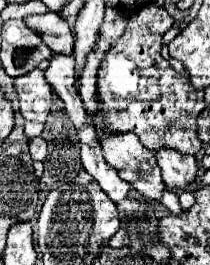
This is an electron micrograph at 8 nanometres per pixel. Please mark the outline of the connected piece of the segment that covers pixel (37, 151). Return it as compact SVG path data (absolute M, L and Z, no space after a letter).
M32 138L30 142L30 158L32 160L46 160L46 140L44 138Z

